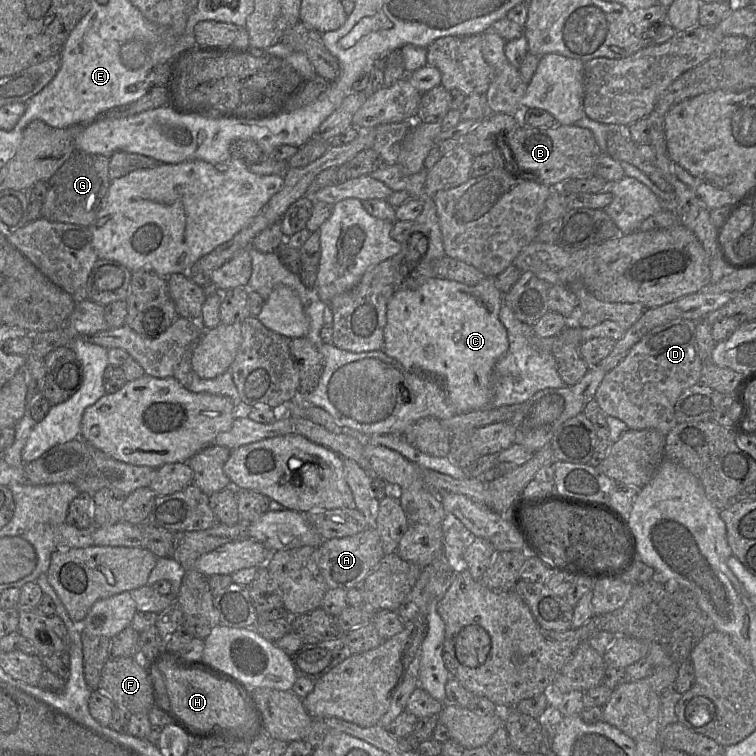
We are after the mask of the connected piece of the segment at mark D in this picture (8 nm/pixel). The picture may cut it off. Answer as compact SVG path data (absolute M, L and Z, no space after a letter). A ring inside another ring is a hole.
M675 319L644 335L597 387L594 399L602 411L622 420L631 430L653 429L666 435L677 425L674 405L685 389L699 383L703 367L695 339L695 323Z

